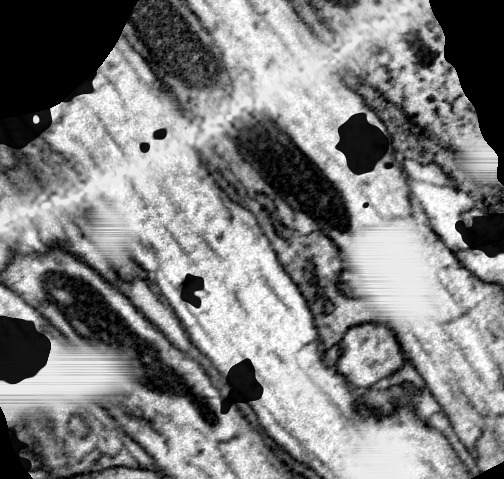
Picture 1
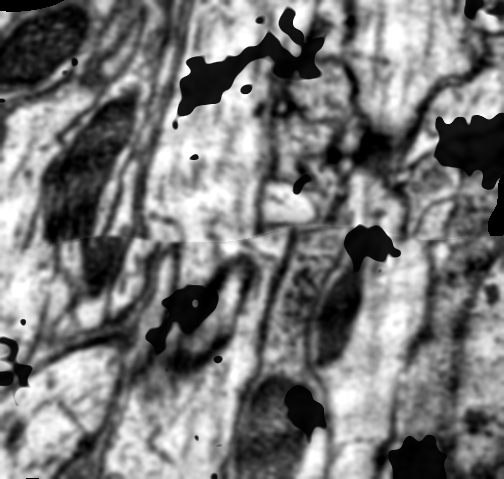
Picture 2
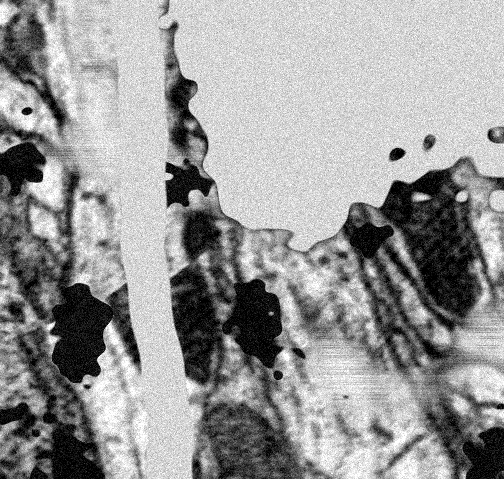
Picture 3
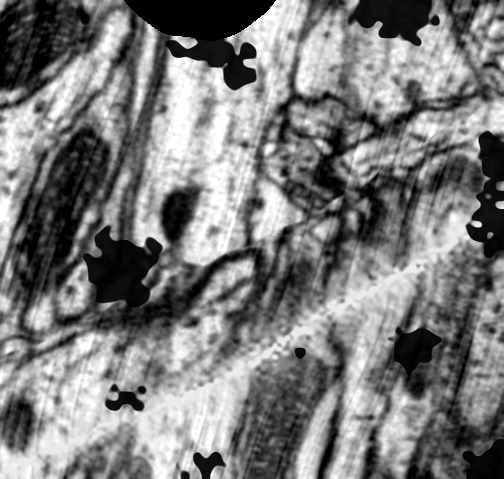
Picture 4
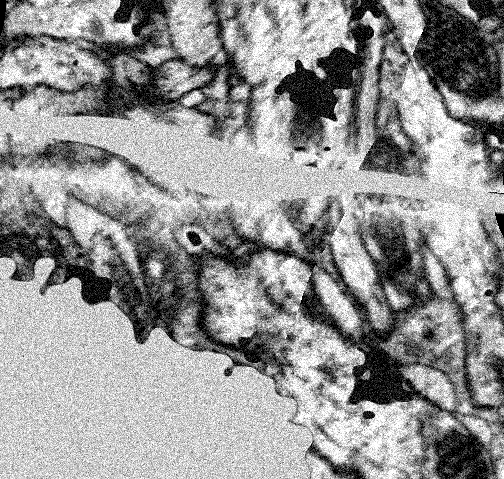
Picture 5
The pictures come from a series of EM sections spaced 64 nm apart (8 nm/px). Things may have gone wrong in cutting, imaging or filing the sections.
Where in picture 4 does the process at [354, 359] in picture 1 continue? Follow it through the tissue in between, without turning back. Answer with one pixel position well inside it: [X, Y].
[326, 120]

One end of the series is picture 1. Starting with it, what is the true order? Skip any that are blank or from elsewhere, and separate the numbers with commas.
1, 3, 2, 4, 5

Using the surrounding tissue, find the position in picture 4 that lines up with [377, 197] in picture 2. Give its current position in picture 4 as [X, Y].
[396, 183]

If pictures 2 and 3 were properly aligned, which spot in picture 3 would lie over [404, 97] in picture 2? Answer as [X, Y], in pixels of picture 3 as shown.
[74, 98]

